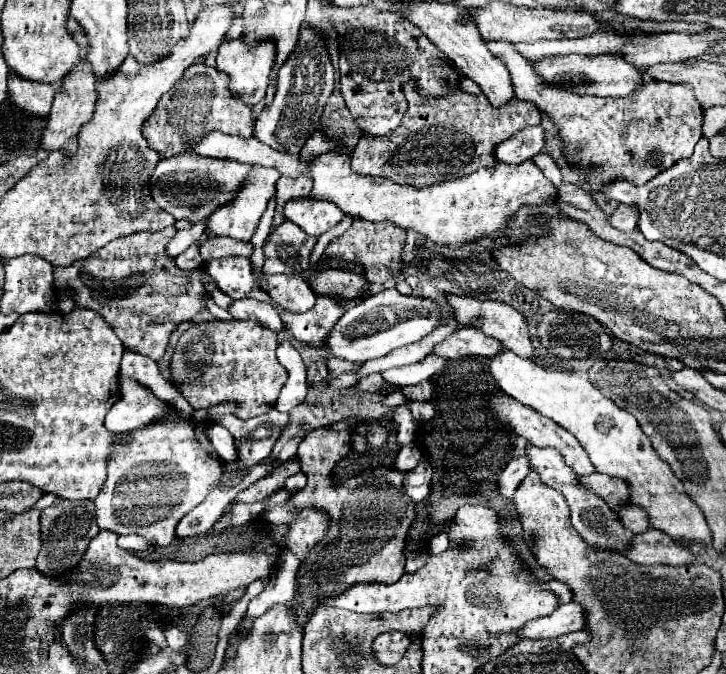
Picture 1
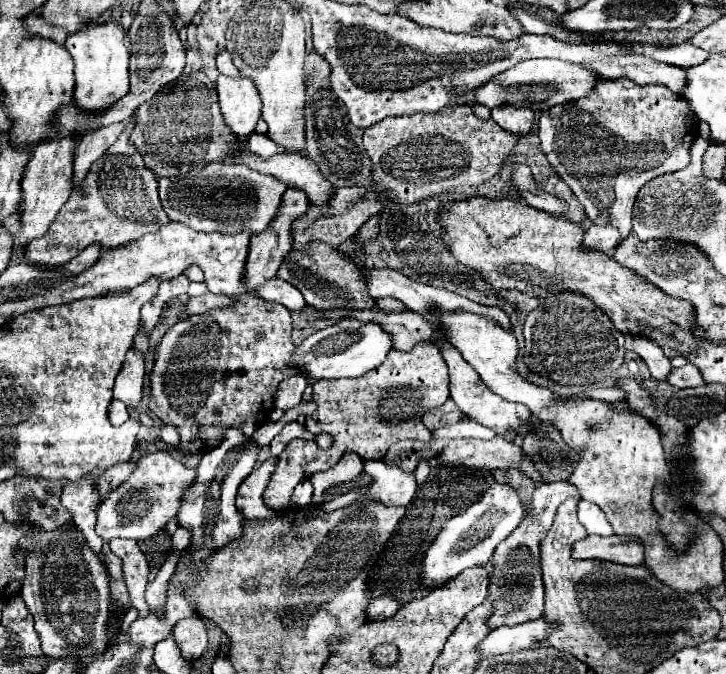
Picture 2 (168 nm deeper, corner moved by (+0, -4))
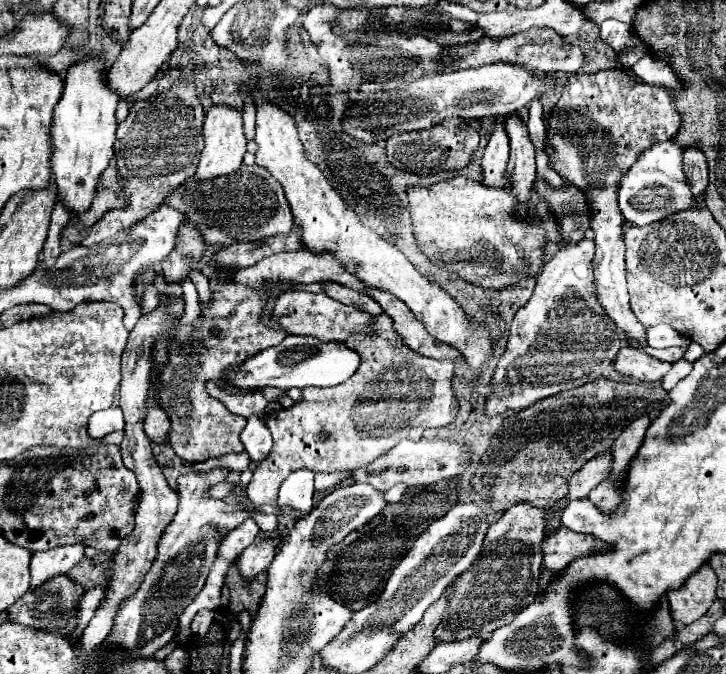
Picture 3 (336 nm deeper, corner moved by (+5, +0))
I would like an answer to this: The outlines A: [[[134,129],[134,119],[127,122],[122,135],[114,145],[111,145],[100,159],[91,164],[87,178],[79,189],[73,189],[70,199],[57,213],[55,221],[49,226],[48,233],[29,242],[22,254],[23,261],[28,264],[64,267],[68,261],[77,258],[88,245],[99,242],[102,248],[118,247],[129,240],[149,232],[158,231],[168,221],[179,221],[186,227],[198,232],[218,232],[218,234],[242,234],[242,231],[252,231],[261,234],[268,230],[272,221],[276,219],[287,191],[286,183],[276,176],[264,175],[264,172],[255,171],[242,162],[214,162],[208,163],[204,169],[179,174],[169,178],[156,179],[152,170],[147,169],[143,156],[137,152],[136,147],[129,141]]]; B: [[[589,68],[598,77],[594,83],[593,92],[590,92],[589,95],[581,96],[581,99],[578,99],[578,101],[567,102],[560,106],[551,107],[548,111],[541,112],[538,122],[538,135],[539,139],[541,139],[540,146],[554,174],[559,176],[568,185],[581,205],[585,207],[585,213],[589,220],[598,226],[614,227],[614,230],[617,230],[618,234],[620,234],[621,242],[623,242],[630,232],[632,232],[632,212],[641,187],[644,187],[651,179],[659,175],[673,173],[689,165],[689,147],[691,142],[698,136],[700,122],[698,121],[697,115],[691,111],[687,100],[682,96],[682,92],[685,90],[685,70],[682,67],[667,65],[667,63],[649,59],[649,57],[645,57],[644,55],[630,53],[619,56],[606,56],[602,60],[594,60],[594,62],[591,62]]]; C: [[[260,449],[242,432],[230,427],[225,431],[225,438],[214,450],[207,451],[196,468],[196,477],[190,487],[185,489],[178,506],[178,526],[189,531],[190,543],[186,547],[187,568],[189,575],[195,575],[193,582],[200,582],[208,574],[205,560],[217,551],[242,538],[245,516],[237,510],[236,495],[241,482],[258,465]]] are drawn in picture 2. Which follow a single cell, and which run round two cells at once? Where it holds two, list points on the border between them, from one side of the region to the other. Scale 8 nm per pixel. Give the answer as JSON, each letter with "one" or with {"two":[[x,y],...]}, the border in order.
{"A":{"two":[[158,180],[157,193],[159,201],[162,209],[170,219]]},"B":{"two":[[598,78],[625,77],[639,84],[655,82],[663,84],[681,95]]},"C":"one"}

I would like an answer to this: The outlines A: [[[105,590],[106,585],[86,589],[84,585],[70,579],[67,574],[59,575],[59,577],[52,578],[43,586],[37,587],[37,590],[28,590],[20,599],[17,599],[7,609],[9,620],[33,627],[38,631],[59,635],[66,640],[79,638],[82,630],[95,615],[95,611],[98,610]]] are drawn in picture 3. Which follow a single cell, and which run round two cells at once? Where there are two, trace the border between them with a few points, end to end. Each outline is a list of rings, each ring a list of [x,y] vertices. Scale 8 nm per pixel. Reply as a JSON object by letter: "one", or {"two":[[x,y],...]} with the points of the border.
{"A":{"two":[[87,589],[78,603],[76,613],[77,624],[72,631],[73,638]]}}

